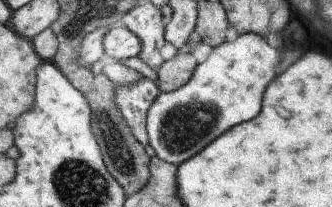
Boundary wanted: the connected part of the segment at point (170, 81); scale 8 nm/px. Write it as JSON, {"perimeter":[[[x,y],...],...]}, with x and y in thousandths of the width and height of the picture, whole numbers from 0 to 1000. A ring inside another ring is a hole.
{"perimeter":[[[569,246],[536,261],[470,333],[473,396],[488,449],[515,449],[572,396],[593,338],[596,300]]]}

